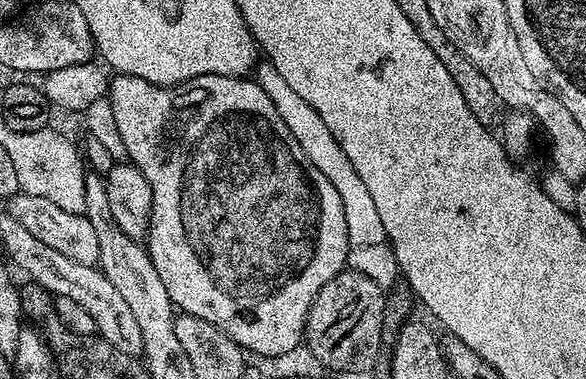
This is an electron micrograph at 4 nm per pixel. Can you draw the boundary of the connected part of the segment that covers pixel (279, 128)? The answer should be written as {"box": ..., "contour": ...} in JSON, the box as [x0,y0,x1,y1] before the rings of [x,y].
{"box":[106,73,351,355],"contour":[[[115,73],[110,76],[106,97],[111,101],[113,118],[125,143],[126,158],[145,173],[145,181],[149,181],[153,193],[150,222],[153,229],[148,230],[145,246],[157,265],[165,289],[169,289],[172,303],[184,315],[201,317],[201,321],[217,325],[217,329],[226,333],[244,352],[287,355],[298,343],[300,346],[305,339],[309,309],[323,286],[347,267],[347,248],[351,242],[345,229],[345,209],[341,197],[337,197],[337,189],[329,185],[329,177],[325,177],[325,173],[305,157],[305,149],[297,145],[293,133],[289,133],[289,125],[281,121],[277,105],[269,103],[269,93],[265,93],[254,78],[237,75],[198,75],[176,87],[158,87],[141,77]]]}

